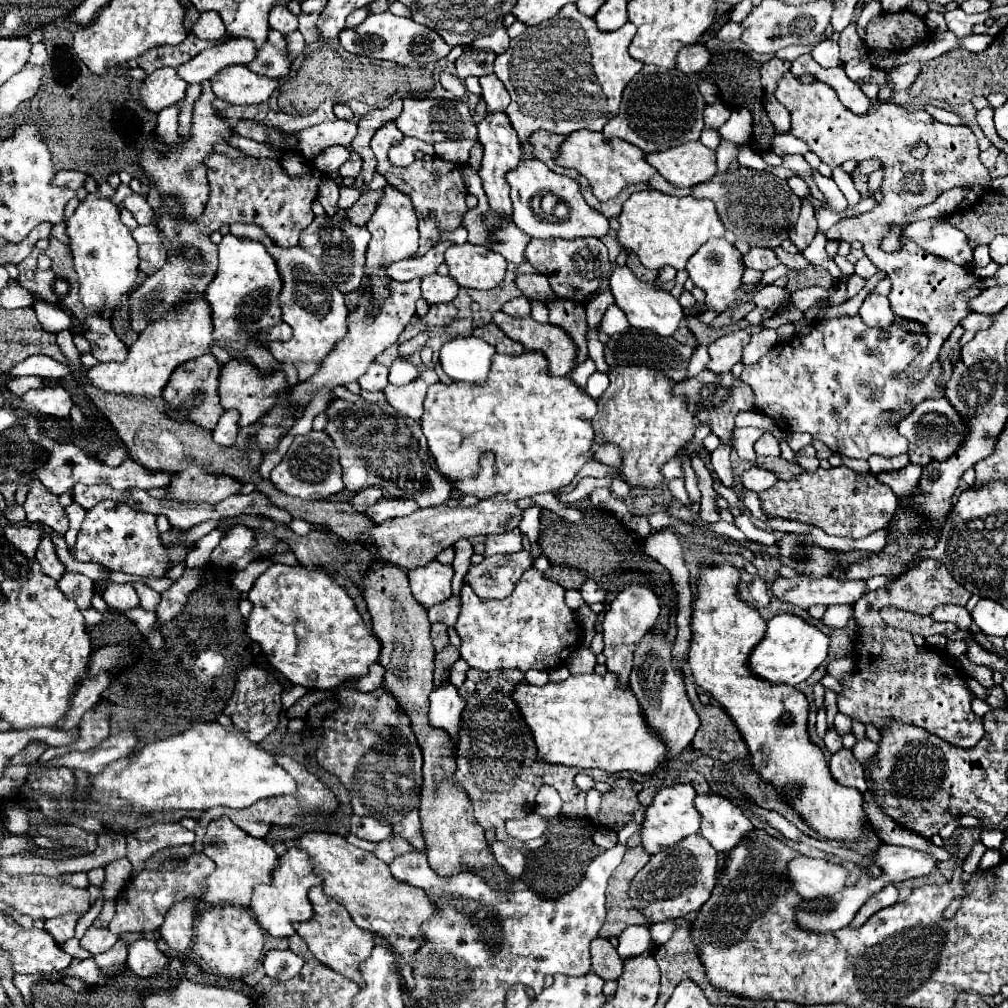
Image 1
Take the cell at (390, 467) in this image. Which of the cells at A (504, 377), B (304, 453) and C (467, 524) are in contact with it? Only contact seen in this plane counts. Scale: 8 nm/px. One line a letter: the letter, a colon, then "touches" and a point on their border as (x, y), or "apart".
A: touches (432, 457)
B: touches (339, 455)
C: touches (432, 505)

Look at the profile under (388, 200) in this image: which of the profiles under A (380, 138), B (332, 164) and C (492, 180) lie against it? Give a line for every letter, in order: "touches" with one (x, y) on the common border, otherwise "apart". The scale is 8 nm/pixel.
A: touches (414, 210)
B: apart
C: apart

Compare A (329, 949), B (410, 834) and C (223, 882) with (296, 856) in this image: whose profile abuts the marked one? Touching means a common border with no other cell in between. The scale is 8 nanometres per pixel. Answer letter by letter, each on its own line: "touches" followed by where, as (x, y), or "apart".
A: touches (312, 908)
B: apart
C: touches (264, 883)

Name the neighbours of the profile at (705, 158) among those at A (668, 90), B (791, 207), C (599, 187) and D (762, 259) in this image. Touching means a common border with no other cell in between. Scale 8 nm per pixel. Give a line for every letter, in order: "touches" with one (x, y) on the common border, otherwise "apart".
A: touches (672, 147)
B: touches (704, 182)
C: touches (650, 163)
D: apart

